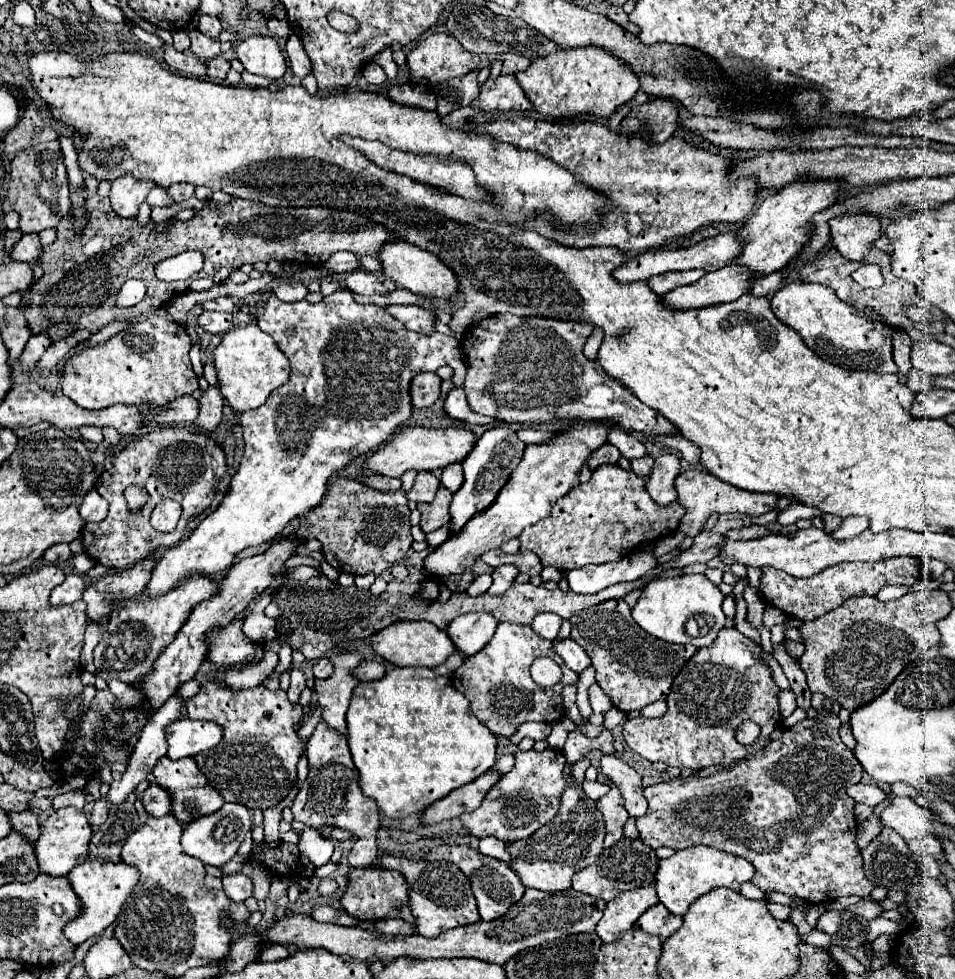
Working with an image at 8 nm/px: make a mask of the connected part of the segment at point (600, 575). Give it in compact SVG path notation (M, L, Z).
M638 550L616 562L570 570L568 584L570 584L570 590L576 594L596 594L608 588L610 584L632 582L642 574L648 574L656 564L658 562L652 556L652 552Z

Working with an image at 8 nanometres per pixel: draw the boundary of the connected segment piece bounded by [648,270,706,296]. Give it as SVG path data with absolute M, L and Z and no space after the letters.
M686 270L686 272L668 272L668 274L658 274L658 276L652 276L648 280L648 286L654 294L662 296L678 286L686 286L686 284L692 284L696 282L700 276L704 276L706 272L704 270Z

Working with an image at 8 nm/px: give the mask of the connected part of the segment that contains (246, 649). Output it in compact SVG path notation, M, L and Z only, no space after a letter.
M242 618L226 628L212 630L208 640L208 662L212 668L240 668L252 664L256 658L256 646L242 632Z

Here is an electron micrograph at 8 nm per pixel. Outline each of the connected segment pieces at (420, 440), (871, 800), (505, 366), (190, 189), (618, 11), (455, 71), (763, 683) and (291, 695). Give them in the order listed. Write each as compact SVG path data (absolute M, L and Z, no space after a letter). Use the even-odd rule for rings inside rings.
M408 426L398 436L392 436L384 446L380 446L372 454L366 466L374 474L384 474L392 478L400 478L406 470L434 472L442 470L444 466L450 466L452 462L462 462L474 444L476 444L476 434L464 426L446 426L446 428Z
M862 782L850 786L848 796L854 798L856 802L860 802L860 804L868 804L872 808L878 806L886 798L886 794L876 784L862 784Z
M494 314L478 324L472 324L462 342L464 362L468 366L464 392L468 404L474 412L484 416L504 420L504 422L556 422L556 420L610 420L624 430L636 430L646 436L668 436L678 434L660 412L642 404L628 388L604 372L598 362L588 360L582 354L586 338L592 334L594 326L588 322L564 322L552 318L534 316L514 316L514 314Z
M188 183L176 184L176 186L168 188L168 194L172 198L172 204L180 204L182 200L194 196L194 186L190 186Z
M610 6L610 8L608 8L608 12L606 12L606 16L608 16L612 22L620 24L624 30L632 32L634 36L638 36L638 34L640 34L640 28L636 28L636 26L634 26L634 24L628 20L626 12L622 10L622 6Z
M430 34L426 40L422 40L410 54L408 54L408 72L410 72L410 80L414 84L422 84L422 86L434 86L436 82L444 82L444 80L452 80L452 78L460 78L472 70L478 70L480 66L480 56L464 50L460 46L460 42L452 36L452 34Z
M726 628L726 630L720 630L720 634L710 646L700 648L698 654L694 654L682 666L668 694L668 712L660 718L638 716L638 718L626 720L622 726L622 736L624 736L626 746L632 752L640 754L642 758L650 762L664 762L666 766L690 768L694 772L708 768L708 766L732 764L764 748L770 742L768 736L776 730L776 726L782 720L780 710L778 710L778 692L780 688L774 684L768 666L760 658L760 648L752 640L748 640L744 634L740 634L738 630ZM744 720L754 720L762 728L758 740L752 746L742 746L734 738L738 724Z
M292 668L292 670L290 670L290 688L288 688L288 700L290 700L292 704L296 704L304 688L306 688L306 678L304 678L304 672L302 672L300 668Z

